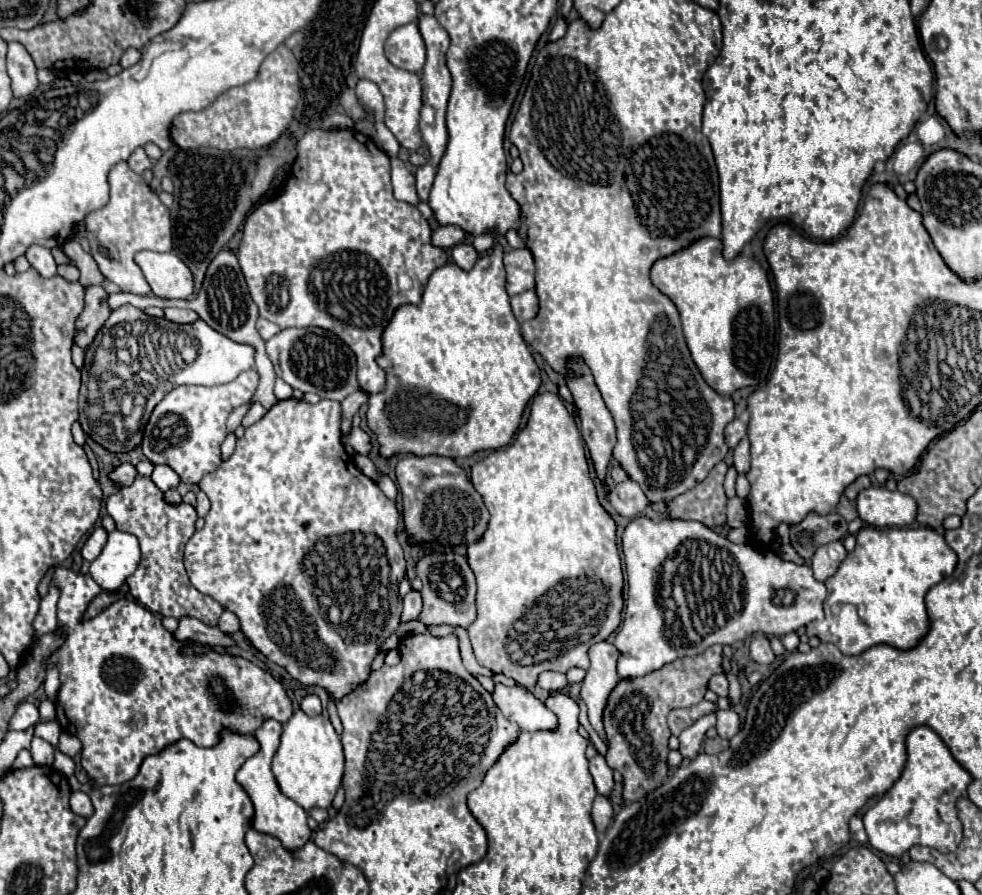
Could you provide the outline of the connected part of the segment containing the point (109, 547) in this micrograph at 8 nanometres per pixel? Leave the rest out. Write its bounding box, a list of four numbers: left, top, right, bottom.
[89,529,141,591]

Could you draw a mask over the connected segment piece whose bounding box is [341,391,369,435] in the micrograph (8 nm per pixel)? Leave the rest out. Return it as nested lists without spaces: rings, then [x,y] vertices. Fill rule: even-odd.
[[[355,391],[351,393],[343,403],[341,403],[341,409],[343,409],[343,435],[349,435],[351,433],[351,423],[353,423],[353,415],[359,411],[361,405],[365,405],[369,401],[369,395],[365,391]]]

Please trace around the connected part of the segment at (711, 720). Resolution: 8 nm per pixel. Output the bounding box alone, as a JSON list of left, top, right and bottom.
[679,715,715,759]

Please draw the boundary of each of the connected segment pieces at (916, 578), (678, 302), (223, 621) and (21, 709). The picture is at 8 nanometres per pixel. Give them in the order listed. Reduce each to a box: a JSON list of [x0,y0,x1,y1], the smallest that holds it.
[[809,527,957,655],[651,239,775,397],[217,611,239,635],[9,701,39,731]]

